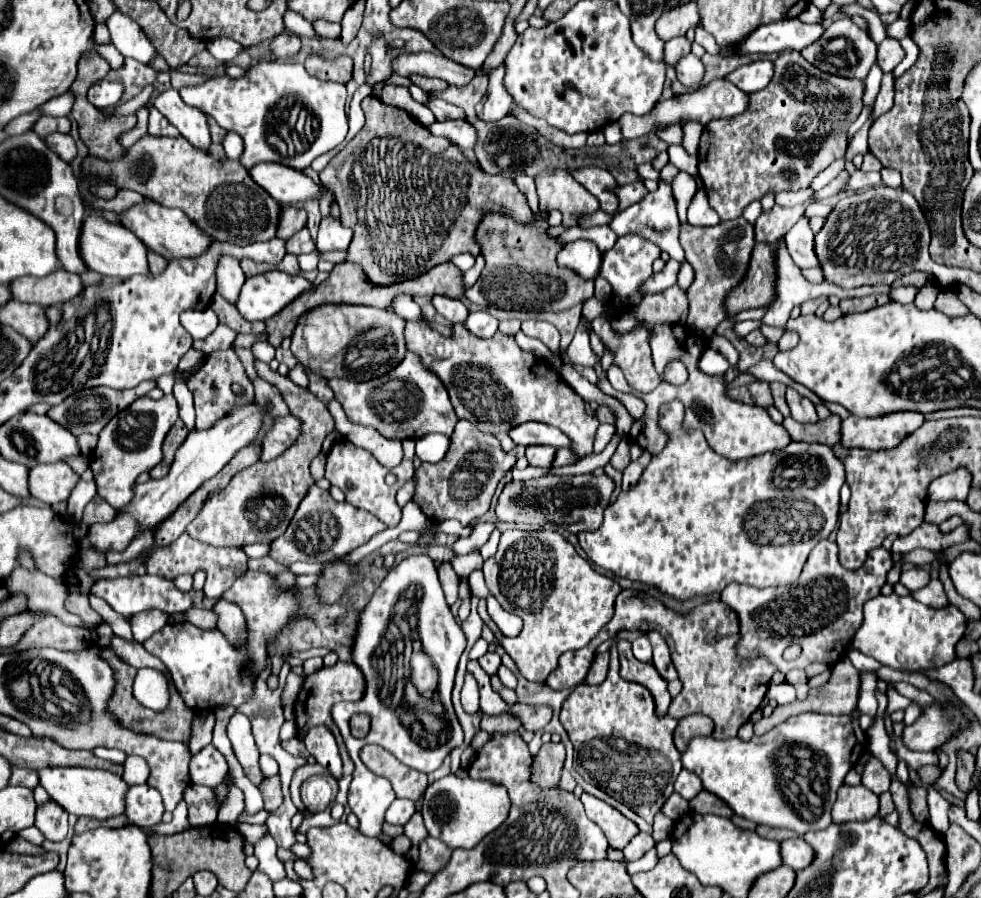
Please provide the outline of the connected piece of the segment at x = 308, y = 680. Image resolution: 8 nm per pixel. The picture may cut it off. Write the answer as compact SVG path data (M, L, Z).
M338 661L334 667L322 667L316 673L304 677L304 685L302 685L302 689L298 693L298 699L294 704L295 721L298 729L300 729L298 739L302 739L304 733L308 731L308 727L312 727L312 725L326 725L334 733L334 737L338 741L338 747L340 747L340 755L344 757L344 775L352 775L354 763L352 763L352 759L346 751L346 745L342 741L342 735L340 735L336 723L332 721L330 711L332 711L332 705L338 703L338 701L352 701L352 699L364 697L364 685L366 685L364 673L360 673L360 669L352 661L348 661L348 663Z

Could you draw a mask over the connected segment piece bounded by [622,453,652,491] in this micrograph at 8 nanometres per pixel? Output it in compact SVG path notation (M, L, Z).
M642 453L642 457L640 459L636 459L636 461L630 461L630 465L624 469L624 479L622 479L622 489L624 491L628 491L628 489L632 489L636 483L638 483L638 479L640 479L640 475L642 475L642 471L646 469L646 465L650 463L650 453Z

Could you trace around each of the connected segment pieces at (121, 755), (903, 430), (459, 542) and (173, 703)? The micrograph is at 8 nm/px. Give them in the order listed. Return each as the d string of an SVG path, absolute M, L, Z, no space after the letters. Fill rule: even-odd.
M98 747L98 749L94 749L92 753L94 753L96 757L100 757L100 759L108 759L108 761L120 763L120 765L126 761L126 753L120 751L120 749L104 749L104 747Z
M900 411L884 417L856 419L850 415L842 421L842 445L862 447L870 451L896 447L906 435L924 423L924 415L916 411Z
M476 523L474 529L472 529L472 535L466 537L466 539L456 539L452 549L462 555L480 551L480 547L490 539L492 531L494 531L492 523Z
M104 647L102 649L102 657L108 659L110 667L114 669L116 673L116 689L114 689L114 695L110 699L110 709L112 713L118 717L118 721L136 731L136 733L150 733L150 735L156 735L156 737L164 737L164 739L172 739L172 741L182 741L186 743L190 739L190 729L192 729L192 709L182 701L182 697L178 695L176 687L174 687L174 681L168 677L168 687L170 687L170 703L168 703L168 709L164 709L164 713L152 713L152 709L144 709L134 693L132 693L132 683L134 683L134 667L124 663L120 657L116 657L116 653L110 649L110 647Z

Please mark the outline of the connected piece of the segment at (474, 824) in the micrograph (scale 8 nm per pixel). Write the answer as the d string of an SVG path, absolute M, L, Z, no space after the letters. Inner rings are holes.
M454 773L428 785L422 799L422 815L430 837L436 837L452 849L472 849L480 839L494 831L510 811L510 799L502 785L492 781L476 781L470 777L458 777Z

